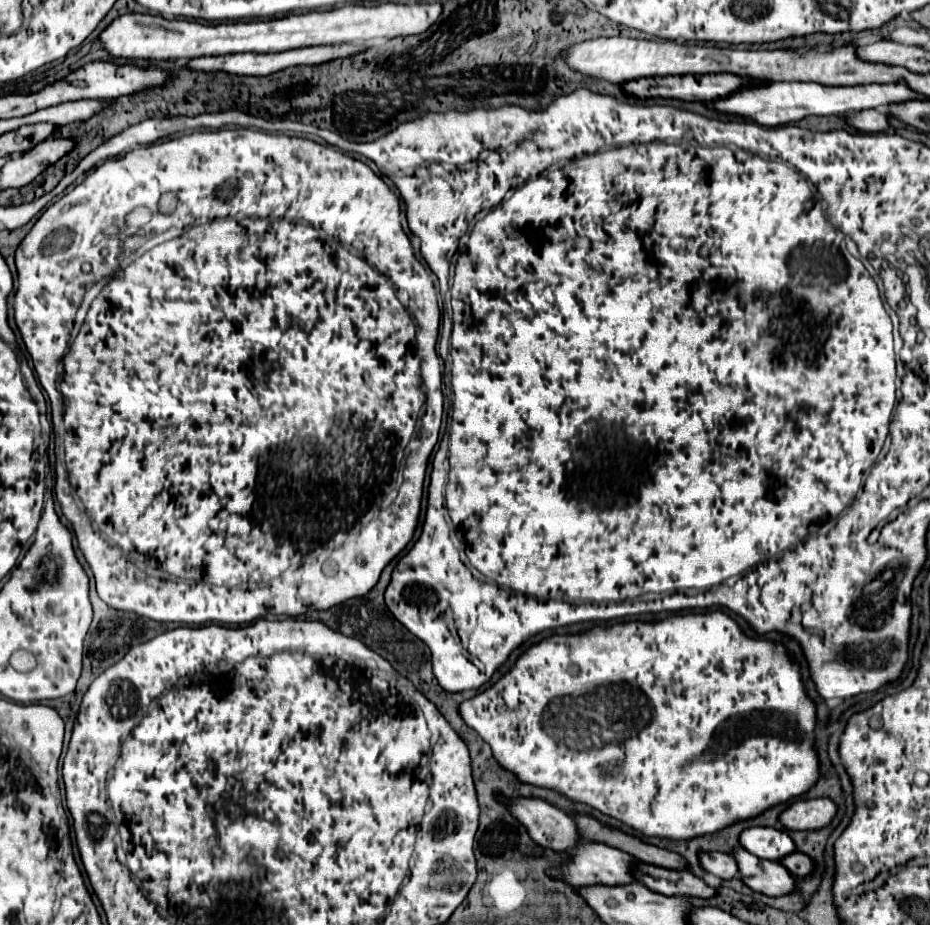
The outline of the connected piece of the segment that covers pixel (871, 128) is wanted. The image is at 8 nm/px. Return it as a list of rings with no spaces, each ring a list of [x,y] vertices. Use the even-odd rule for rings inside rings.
[[[864,109],[862,113],[848,115],[846,123],[862,133],[880,133],[888,129],[888,119],[880,109]]]

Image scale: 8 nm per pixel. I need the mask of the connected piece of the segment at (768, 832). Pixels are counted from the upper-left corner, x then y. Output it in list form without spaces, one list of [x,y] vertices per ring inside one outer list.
[[[748,827],[740,833],[740,845],[760,859],[782,859],[794,851],[794,843],[784,829]]]

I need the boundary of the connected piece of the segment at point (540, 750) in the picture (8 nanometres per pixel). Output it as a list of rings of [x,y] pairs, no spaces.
[[[722,611],[706,615],[674,615],[656,623],[630,620],[608,629],[594,627],[580,635],[554,635],[544,639],[520,655],[514,669],[506,673],[496,685],[464,701],[460,705],[460,717],[464,717],[466,725],[478,731],[480,737],[492,747],[498,763],[510,769],[520,781],[552,787],[570,799],[592,805],[598,811],[622,821],[624,825],[652,837],[692,839],[698,835],[714,833],[738,819],[756,817],[776,803],[784,803],[806,793],[818,779],[818,757],[814,751],[816,707],[800,683],[798,665],[792,663],[782,645],[750,639],[740,633],[740,627]]]

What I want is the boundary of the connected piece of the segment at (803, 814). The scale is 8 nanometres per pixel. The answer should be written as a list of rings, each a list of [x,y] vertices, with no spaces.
[[[798,799],[780,813],[786,829],[820,829],[832,821],[836,805],[830,799]]]

